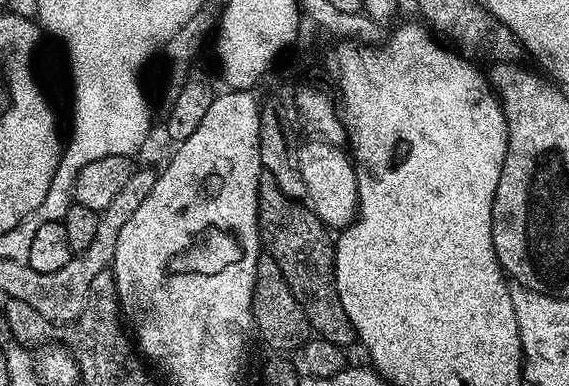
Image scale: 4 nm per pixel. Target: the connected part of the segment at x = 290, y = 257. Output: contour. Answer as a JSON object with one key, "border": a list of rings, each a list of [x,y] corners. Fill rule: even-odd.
{"border":[[[275,177],[269,179],[269,195],[257,195],[257,211],[265,211],[265,223],[257,223],[258,231],[265,227],[262,248],[279,265],[279,269],[283,269],[283,277],[287,285],[291,285],[291,293],[295,301],[299,301],[312,334],[349,349],[355,343],[355,332],[345,318],[345,310],[339,301],[333,260],[329,257],[317,259],[321,255],[321,243],[327,242],[329,235],[331,239],[330,228],[317,218],[312,209],[307,209],[304,202],[286,199],[283,189],[275,185]]]}

